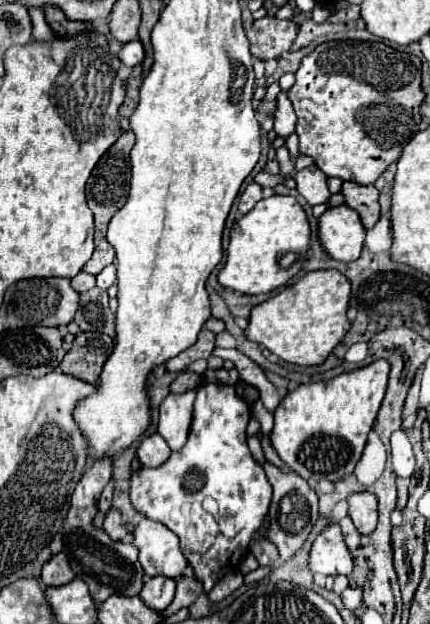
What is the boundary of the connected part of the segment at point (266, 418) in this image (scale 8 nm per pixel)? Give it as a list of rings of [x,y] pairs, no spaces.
[[[257,401],[255,405],[253,405],[253,415],[259,419],[259,423],[261,423],[261,433],[263,435],[269,435],[271,433],[271,427],[273,427],[273,415],[263,407],[263,403],[261,401]]]

